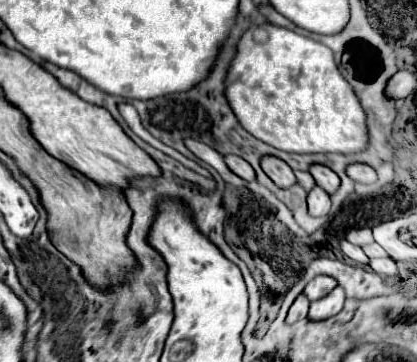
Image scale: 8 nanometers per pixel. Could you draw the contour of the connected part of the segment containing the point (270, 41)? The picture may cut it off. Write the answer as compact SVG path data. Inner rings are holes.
M277 25L251 27L239 41L239 53L229 67L225 95L241 125L267 145L289 153L363 153L369 145L367 115L349 81L339 73L333 53L323 43Z

